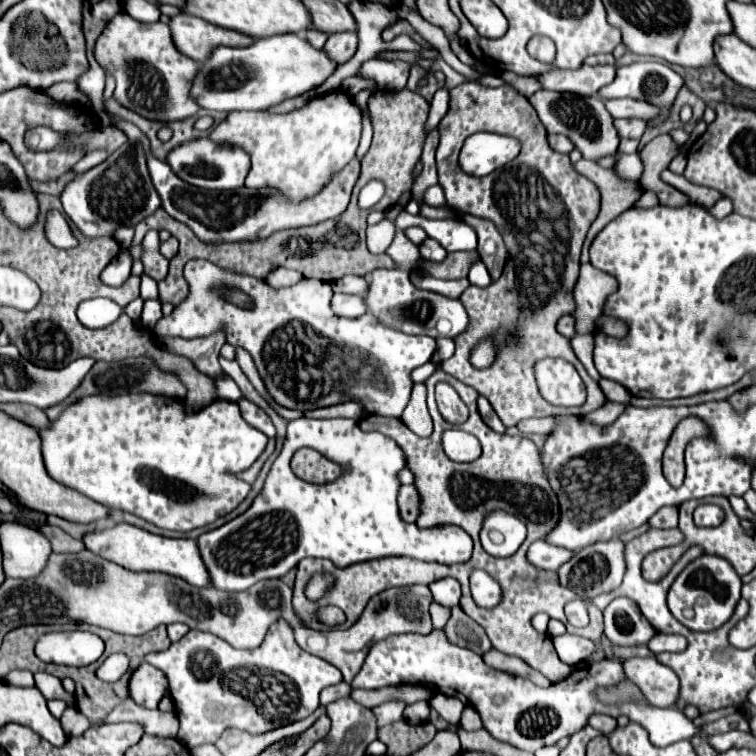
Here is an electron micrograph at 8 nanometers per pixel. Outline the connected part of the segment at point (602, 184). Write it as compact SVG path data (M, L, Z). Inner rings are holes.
M580 158L576 164L572 164L582 176L586 176L588 180L592 180L598 188L600 188L600 196L602 196L602 206L600 206L600 214L598 218L592 222L584 248L580 255L582 264L589 263L589 248L592 240L596 238L596 234L614 218L618 218L624 210L632 208L634 202L644 194L642 186L636 180L622 180L618 176L616 170L606 170L590 160Z

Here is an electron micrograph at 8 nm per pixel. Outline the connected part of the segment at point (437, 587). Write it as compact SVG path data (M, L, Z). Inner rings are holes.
M442 578L430 584L430 592L434 596L434 602L452 610L452 606L458 606L460 602L460 584L454 578Z

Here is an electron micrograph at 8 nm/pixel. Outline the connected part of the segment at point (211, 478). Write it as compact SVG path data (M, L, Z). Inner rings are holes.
M122 394L122 396L112 396L112 398L108 398L108 396L82 398L74 406L66 408L62 412L62 416L56 422L52 422L52 426L48 430L40 430L40 436L42 436L42 456L44 456L46 470L60 484L78 490L80 494L92 498L94 502L100 502L100 504L108 506L110 510L124 510L124 512L130 512L130 514L136 514L136 516L144 518L146 522L150 522L150 524L154 524L158 528L176 530L176 532L190 532L194 528L206 526L206 524L214 522L216 518L226 516L228 512L232 512L248 496L248 492L252 490L252 486L248 482L240 480L236 474L242 472L242 470L248 470L258 460L258 456L264 452L264 448L268 444L268 438L260 430L252 428L242 418L238 402L216 400L216 402L212 402L210 406L202 408L196 414L186 414L186 410L182 406L182 400L168 398L168 396L148 396L148 394Z

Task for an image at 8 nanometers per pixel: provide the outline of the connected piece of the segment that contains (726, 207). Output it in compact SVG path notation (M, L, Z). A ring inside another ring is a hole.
M722 196L712 208L710 208L710 214L714 214L716 218L724 218L728 214L732 214L734 208L732 208L732 200L728 200L726 196Z

